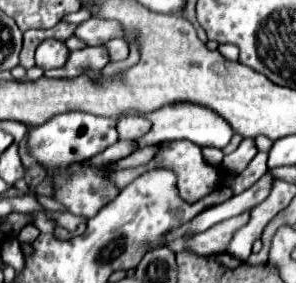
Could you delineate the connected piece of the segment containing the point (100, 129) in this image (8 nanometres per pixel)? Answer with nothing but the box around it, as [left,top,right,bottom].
[28,111,118,169]

